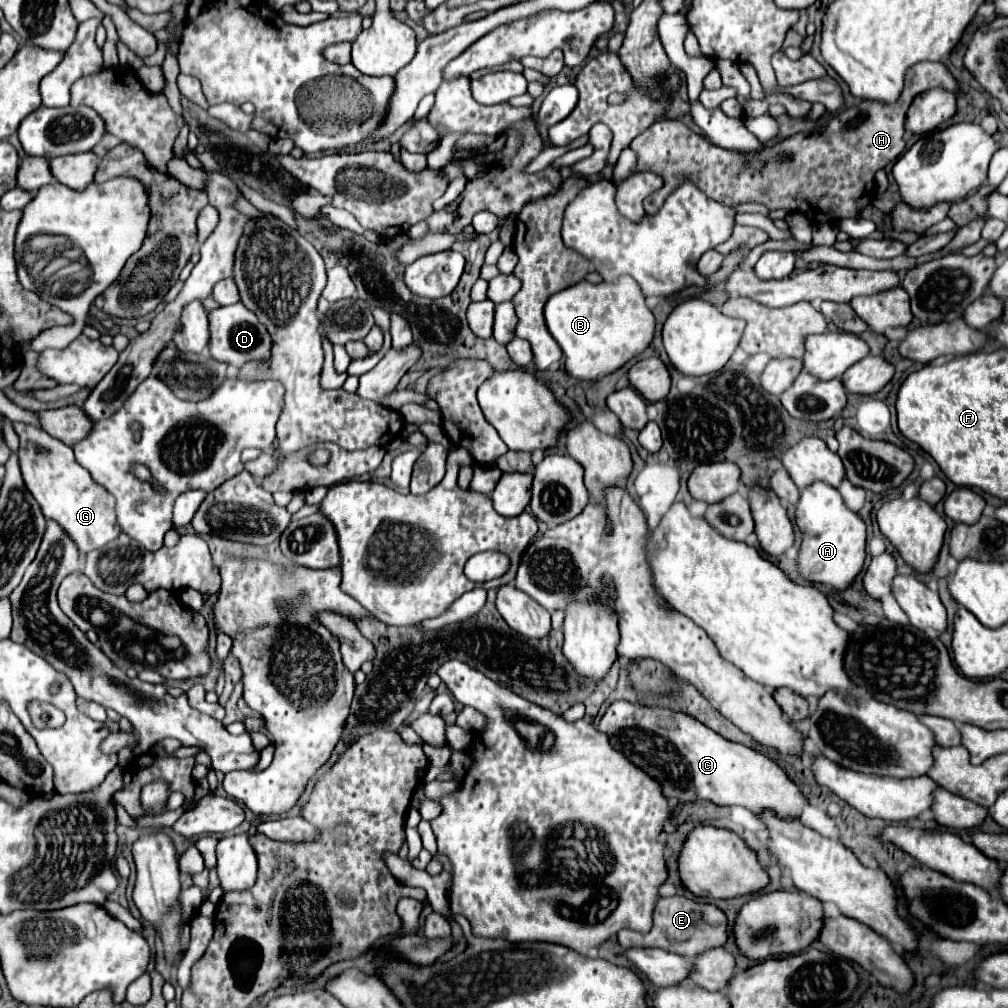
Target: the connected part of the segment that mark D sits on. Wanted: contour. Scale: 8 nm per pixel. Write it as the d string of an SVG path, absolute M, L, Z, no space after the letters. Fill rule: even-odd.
M242 302L234 306L220 306L208 314L210 320L210 342L208 342L208 352L212 358L218 362L226 362L230 366L240 368L244 362L250 360L264 360L270 356L270 336L266 328L258 322L254 312L246 310Z

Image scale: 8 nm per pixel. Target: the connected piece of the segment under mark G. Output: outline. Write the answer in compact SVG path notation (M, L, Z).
M14 422L14 430L20 436L18 458L24 484L40 504L44 516L58 520L58 524L66 528L68 536L78 544L82 556L114 540L120 534L114 510L114 496L106 488L98 486L90 478L88 470L76 462L72 448L62 440L50 436L42 428Z

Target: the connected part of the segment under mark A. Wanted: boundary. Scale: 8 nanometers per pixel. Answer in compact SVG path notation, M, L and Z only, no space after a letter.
M814 482L800 492L796 506L796 526L800 528L798 574L810 584L824 584L836 590L852 586L866 560L866 524L842 500L840 492L828 484Z

